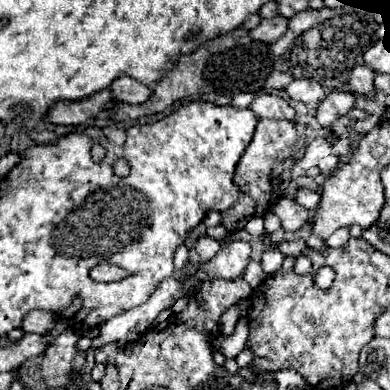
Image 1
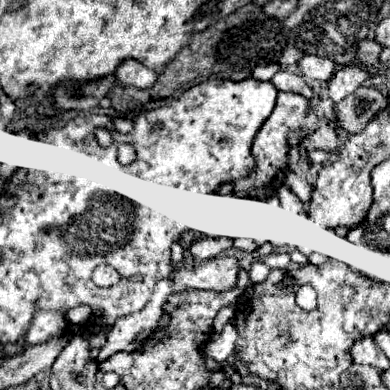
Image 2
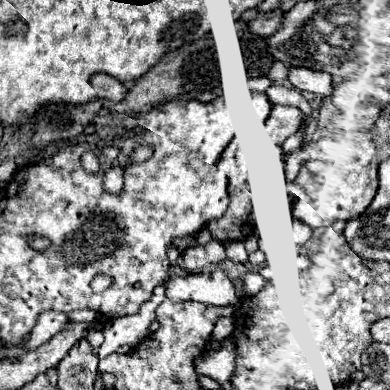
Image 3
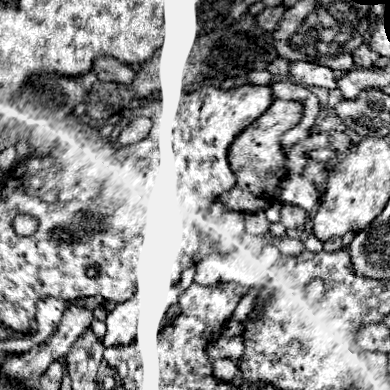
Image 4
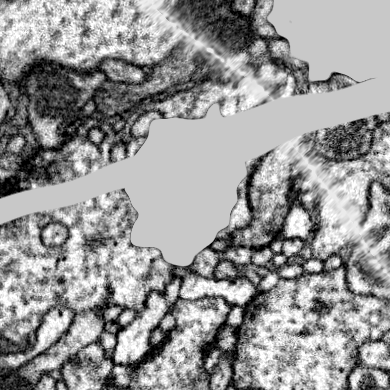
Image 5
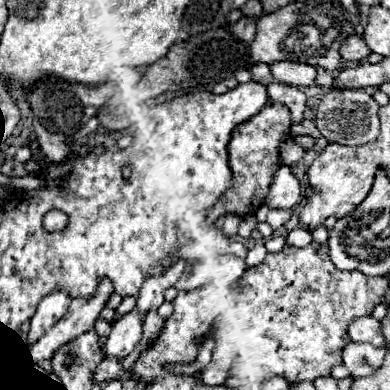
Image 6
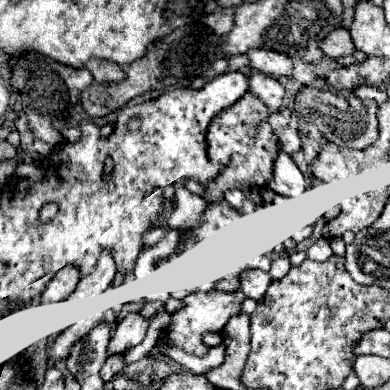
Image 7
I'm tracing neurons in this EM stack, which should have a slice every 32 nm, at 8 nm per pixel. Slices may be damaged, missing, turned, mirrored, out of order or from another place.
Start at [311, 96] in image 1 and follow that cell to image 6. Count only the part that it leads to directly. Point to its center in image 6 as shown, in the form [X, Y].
[298, 74]

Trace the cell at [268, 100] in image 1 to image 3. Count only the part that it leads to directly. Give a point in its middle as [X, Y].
[279, 95]

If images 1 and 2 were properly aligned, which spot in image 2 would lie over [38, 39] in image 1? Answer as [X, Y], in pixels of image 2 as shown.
[51, 23]

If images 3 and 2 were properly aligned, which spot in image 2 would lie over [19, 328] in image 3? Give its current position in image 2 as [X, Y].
[12, 327]

